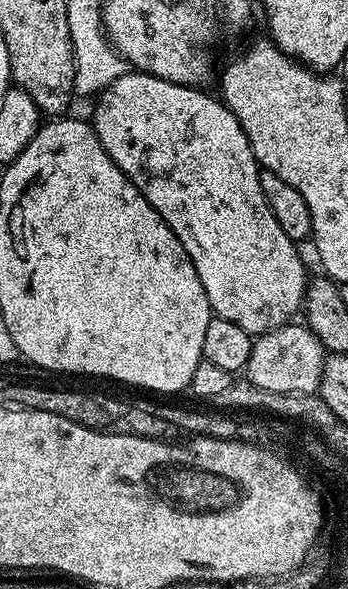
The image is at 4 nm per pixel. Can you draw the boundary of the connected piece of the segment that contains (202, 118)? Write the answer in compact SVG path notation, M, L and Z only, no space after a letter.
M128 72L115 80L108 89L97 95L95 102L98 103L94 106L92 125L100 144L104 144L104 152L108 152L108 156L120 168L120 172L124 172L128 176L128 180L132 180L132 184L136 184L136 188L144 196L144 200L148 200L148 204L152 204L152 208L156 208L156 212L160 212L160 216L166 221L168 228L172 228L172 232L180 240L184 252L188 252L188 256L196 268L196 276L200 276L200 284L204 284L204 292L210 301L211 311L217 317L232 320L232 324L238 324L240 328L244 328L244 332L248 332L251 336L266 334L270 330L287 325L293 319L290 317L297 310L299 313L303 309L306 300L308 273L306 274L306 266L302 263L301 256L298 255L299 247L286 235L264 196L260 167L248 144L248 136L244 136L244 128L240 128L236 116L232 116L232 112L226 107L225 102L217 97L214 97L215 99L209 98L205 94L206 92L202 88L181 86L151 74Z

